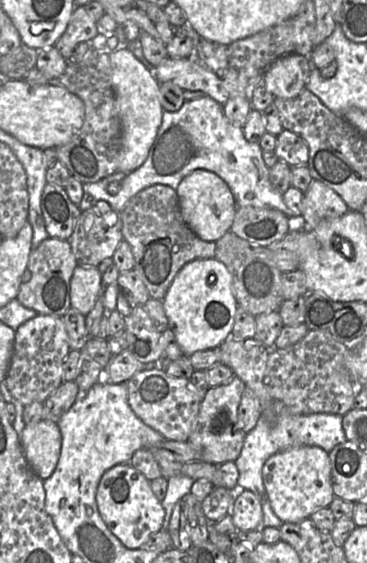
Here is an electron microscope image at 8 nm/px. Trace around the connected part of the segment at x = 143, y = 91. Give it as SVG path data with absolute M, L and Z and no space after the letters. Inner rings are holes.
M119 47L109 54L112 85L121 123L121 150L117 172L130 173L143 164L162 122L164 109L159 101L160 83L127 47Z

